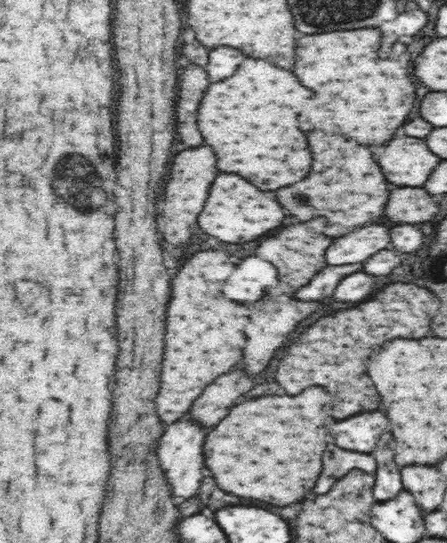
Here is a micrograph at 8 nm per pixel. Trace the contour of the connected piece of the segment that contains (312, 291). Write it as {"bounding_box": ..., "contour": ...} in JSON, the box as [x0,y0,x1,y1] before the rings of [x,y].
{"bounding_box":[295,264,361,300],"contour":[[[361,264],[327,266],[307,286],[299,288],[295,292],[295,298],[299,298],[299,300],[321,300],[325,296],[331,296],[341,278],[345,278],[351,272],[359,272],[359,270],[361,270]]]}

